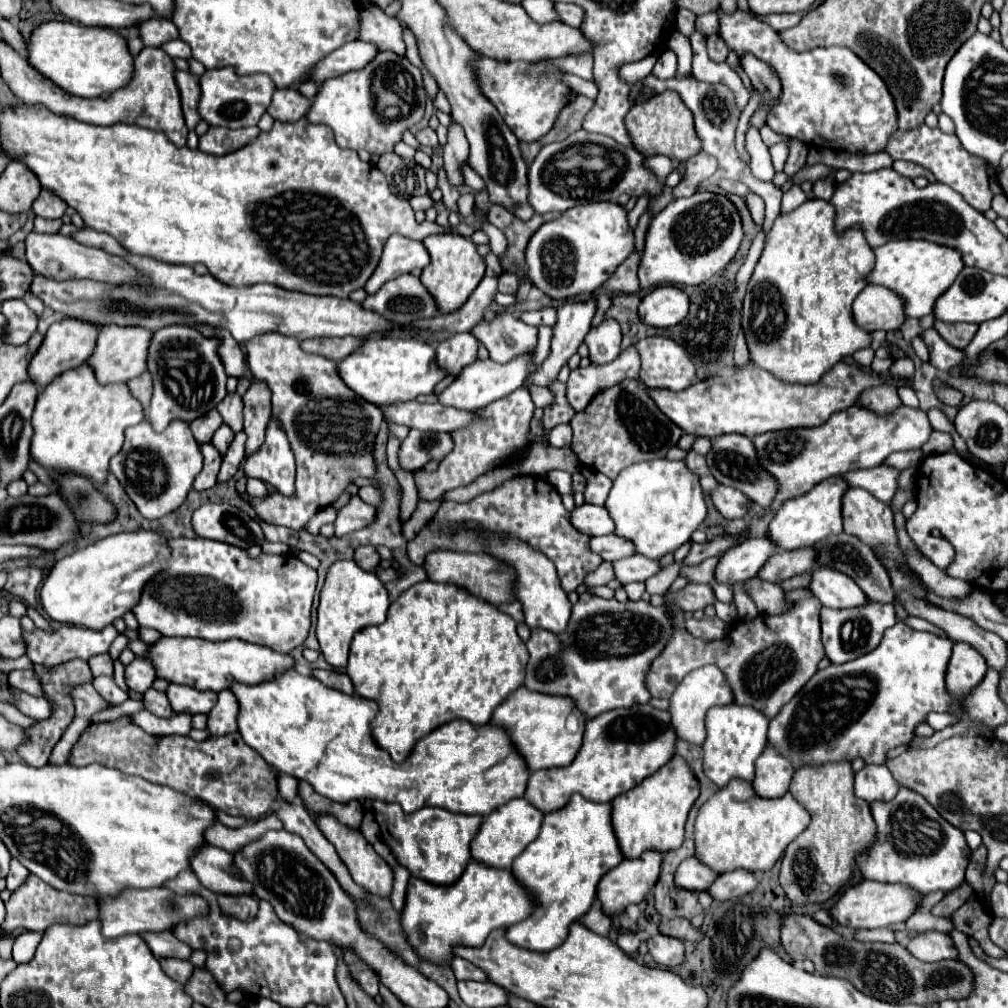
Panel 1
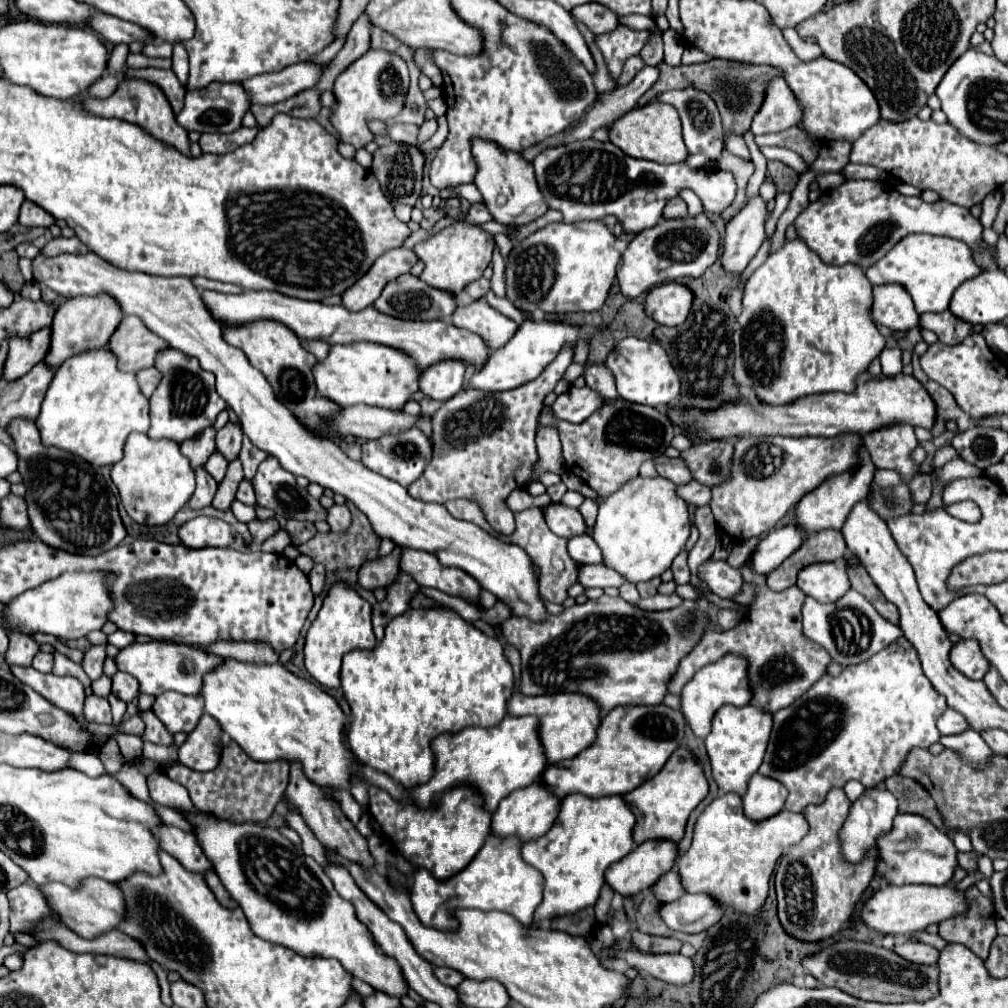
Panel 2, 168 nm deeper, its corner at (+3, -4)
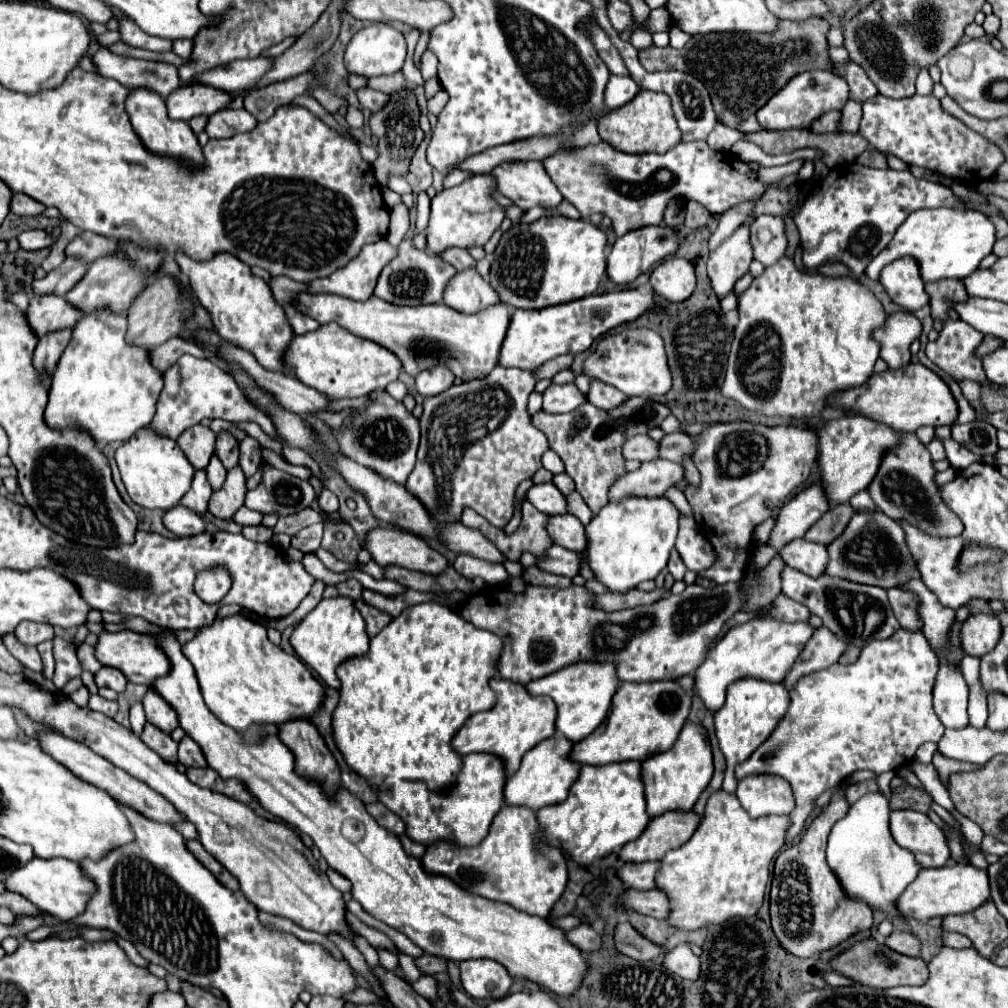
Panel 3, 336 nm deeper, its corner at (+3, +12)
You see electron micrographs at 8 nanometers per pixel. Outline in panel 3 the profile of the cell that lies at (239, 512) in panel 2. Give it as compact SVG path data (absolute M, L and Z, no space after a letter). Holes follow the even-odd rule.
M246 506L244 508L240 508L236 514L234 514L234 518L232 518L236 524L240 524L240 526L258 526L260 522L262 522L262 514L260 512L254 512L254 510L248 510Z

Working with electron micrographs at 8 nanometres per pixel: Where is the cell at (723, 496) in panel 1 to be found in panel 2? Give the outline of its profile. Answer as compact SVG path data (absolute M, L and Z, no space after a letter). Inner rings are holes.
M690 482L684 486L678 486L678 496L682 496L692 506L706 506L712 500L712 490L700 482Z

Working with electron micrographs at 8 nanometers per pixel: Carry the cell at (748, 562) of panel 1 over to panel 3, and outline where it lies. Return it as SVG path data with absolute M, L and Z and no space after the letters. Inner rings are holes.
M820 482L804 488L782 506L770 536L770 546L780 548L790 540L802 538L806 530L814 522L818 522L828 508L830 508L830 500L822 490Z

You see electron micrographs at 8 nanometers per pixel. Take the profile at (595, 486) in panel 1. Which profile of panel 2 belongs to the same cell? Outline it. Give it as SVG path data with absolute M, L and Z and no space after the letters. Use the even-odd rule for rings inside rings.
M584 498L582 506L580 506L578 510L582 512L582 516L584 516L588 528L592 528L594 522L596 522L596 512L598 512L598 504L596 504L596 500L594 500L594 498Z

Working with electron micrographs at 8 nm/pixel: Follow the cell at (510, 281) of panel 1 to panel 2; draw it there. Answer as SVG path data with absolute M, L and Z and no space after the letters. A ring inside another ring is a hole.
M480 278L480 280L476 280L474 284L468 284L468 286L466 286L466 294L468 294L472 300L486 298L488 290L490 290L490 280L486 280L486 278Z

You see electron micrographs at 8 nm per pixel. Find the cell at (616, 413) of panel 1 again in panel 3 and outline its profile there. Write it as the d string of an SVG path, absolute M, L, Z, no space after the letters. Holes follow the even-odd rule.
M630 398L610 412L598 412L598 408L594 408L590 402L584 402L576 410L562 416L546 416L546 412L540 410L532 416L532 426L546 434L550 450L562 458L566 468L564 472L574 480L578 494L596 516L600 508L608 504L610 484L614 484L614 480L626 472L624 456L620 454L626 436L646 434L650 428L656 428L668 414L668 406L648 398Z

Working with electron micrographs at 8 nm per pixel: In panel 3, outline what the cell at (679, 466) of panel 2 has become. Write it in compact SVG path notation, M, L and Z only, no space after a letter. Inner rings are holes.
M646 434L630 436L622 446L622 456L626 460L640 460L640 462L654 460L658 458L658 442L654 442Z

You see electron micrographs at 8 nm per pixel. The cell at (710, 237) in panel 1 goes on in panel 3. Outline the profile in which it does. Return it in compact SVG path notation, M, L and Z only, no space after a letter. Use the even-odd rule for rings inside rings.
M662 224L662 226L650 226L650 228L640 228L638 232L628 232L626 236L618 238L614 242L614 246L608 252L606 258L606 276L620 286L626 286L630 282L634 282L640 274L644 274L648 268L660 264L666 256L670 256L676 248L678 248L678 234Z

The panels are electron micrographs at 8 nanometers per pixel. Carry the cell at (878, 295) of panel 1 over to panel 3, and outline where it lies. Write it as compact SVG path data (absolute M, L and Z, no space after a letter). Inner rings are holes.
M902 256L888 264L880 274L880 282L890 294L890 298L904 310L912 312L930 302L924 290L924 280L920 276L918 262L912 256Z

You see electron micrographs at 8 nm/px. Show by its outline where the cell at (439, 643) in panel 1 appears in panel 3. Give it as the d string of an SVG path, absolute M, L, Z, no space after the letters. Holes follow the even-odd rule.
M430 602L406 608L370 640L366 656L336 668L340 700L332 714L332 738L346 764L380 790L386 788L386 778L422 780L432 792L454 786L462 768L462 756L454 752L450 740L472 714L494 706L496 694L488 682L498 676L498 652L502 652L502 640L498 636L462 620L446 606Z

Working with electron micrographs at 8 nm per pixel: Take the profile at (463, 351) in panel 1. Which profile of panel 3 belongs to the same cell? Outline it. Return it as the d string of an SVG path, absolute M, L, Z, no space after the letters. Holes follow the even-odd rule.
M440 364L438 368L430 368L416 376L416 390L420 396L430 398L430 396L438 396L440 392L448 390L452 382L454 382L454 374L448 372L444 364Z

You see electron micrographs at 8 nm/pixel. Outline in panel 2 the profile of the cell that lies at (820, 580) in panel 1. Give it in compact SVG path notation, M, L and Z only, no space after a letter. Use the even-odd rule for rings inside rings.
M836 562L810 564L798 574L798 586L818 602L836 602L850 590L846 568Z

